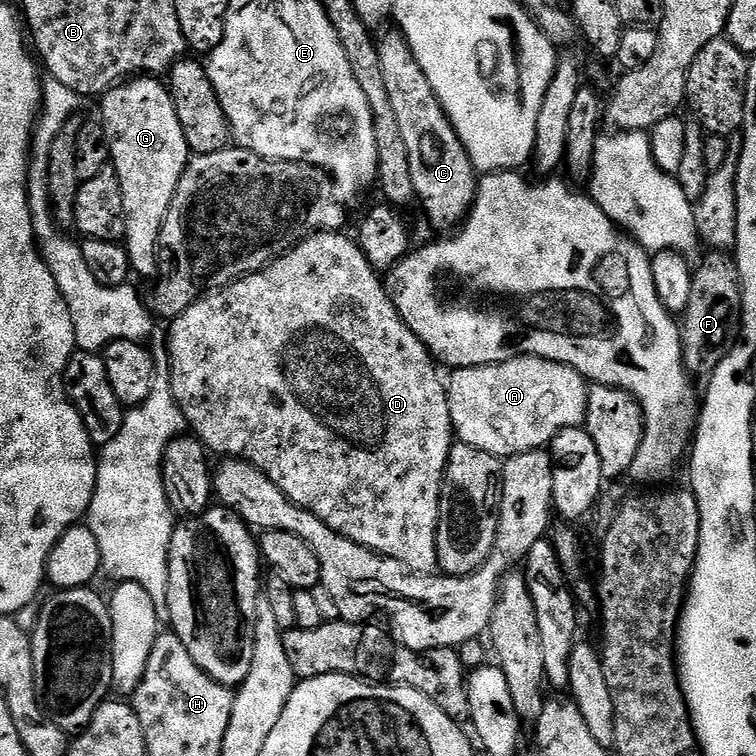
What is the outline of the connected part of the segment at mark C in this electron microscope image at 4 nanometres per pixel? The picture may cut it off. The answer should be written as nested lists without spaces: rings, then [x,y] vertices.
[[[391,30],[379,41],[380,57],[382,58],[382,74],[386,81],[386,91],[390,93],[390,106],[394,106],[394,118],[398,118],[398,130],[402,130],[402,142],[406,142],[406,154],[410,158],[410,178],[414,182],[414,190],[419,207],[424,207],[428,220],[436,228],[448,228],[444,230],[456,230],[463,225],[468,218],[468,211],[476,200],[478,187],[478,173],[472,165],[472,158],[464,148],[464,143],[458,138],[454,126],[449,122],[440,104],[440,99],[434,92],[434,86],[430,86],[430,78],[418,66],[410,46],[406,42],[404,33],[399,30]]]

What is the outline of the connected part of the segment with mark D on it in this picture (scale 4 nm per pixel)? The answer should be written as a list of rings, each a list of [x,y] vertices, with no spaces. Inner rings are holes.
[[[343,231],[315,232],[313,236],[307,236],[295,248],[285,252],[282,256],[276,257],[262,271],[252,272],[248,276],[243,276],[240,280],[234,281],[233,284],[228,284],[222,290],[209,291],[207,294],[201,296],[199,300],[195,300],[183,314],[171,321],[169,328],[172,329],[168,332],[166,347],[168,349],[172,393],[182,410],[184,423],[190,429],[191,435],[195,436],[197,440],[201,440],[209,453],[216,454],[216,452],[224,452],[220,454],[228,458],[239,458],[248,464],[252,464],[258,470],[262,470],[262,474],[266,474],[266,478],[270,478],[270,482],[274,482],[274,486],[278,486],[278,490],[282,490],[282,494],[286,494],[286,498],[290,502],[294,502],[300,508],[305,508],[307,512],[314,514],[314,518],[322,518],[322,522],[326,522],[326,526],[330,526],[330,530],[334,530],[338,534],[342,534],[346,538],[358,542],[363,548],[368,548],[372,552],[379,552],[382,556],[389,556],[398,562],[402,562],[412,572],[432,574],[438,568],[436,562],[438,558],[436,535],[438,534],[438,522],[440,521],[440,491],[442,490],[442,482],[444,481],[444,471],[448,465],[448,455],[454,443],[450,406],[448,405],[448,389],[442,376],[440,380],[439,370],[441,371],[441,369],[438,367],[432,353],[429,352],[428,347],[418,338],[418,334],[414,334],[414,330],[410,330],[410,326],[406,326],[406,322],[400,317],[396,307],[393,306],[391,298],[388,297],[388,289],[385,281],[381,279],[376,269],[370,266],[370,262],[365,258],[364,251],[360,249],[359,243],[353,237],[351,240],[350,237],[344,235]]]

